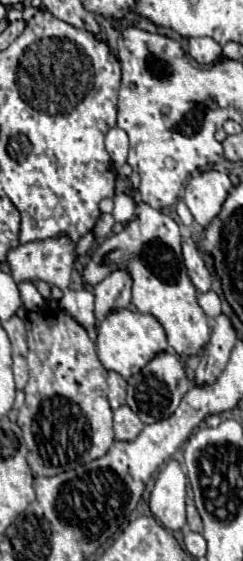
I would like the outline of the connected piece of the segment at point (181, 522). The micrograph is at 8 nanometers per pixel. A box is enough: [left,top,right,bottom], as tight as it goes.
[149,460,187,530]

